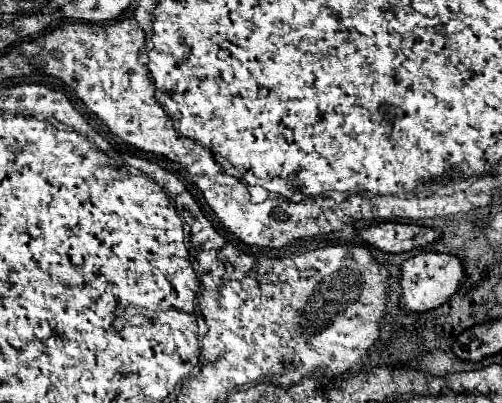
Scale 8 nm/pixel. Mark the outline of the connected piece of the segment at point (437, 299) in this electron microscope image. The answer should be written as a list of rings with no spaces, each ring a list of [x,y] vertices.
[[[431,251],[419,253],[411,259],[407,259],[403,263],[401,271],[403,271],[403,277],[401,277],[401,287],[403,287],[401,307],[405,311],[429,311],[429,309],[443,305],[447,299],[451,299],[457,293],[457,289],[467,279],[463,263],[455,255],[431,253]]]

